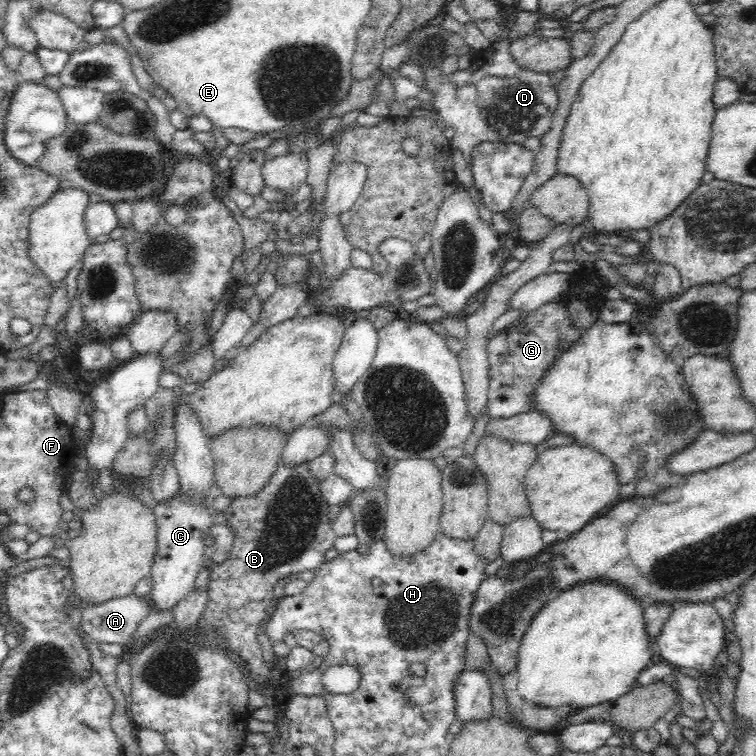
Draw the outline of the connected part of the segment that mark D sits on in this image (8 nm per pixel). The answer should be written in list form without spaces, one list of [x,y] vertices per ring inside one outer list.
[[[502,36],[491,42],[481,53],[477,53],[466,70],[457,70],[450,75],[442,74],[440,65],[420,67],[424,76],[424,85],[420,88],[434,95],[427,103],[432,105],[433,113],[439,122],[456,131],[456,140],[451,143],[451,147],[462,150],[468,169],[471,169],[472,165],[470,157],[473,148],[481,142],[496,141],[508,145],[522,145],[526,139],[532,136],[540,137],[550,129],[553,113],[557,108],[555,83],[547,73],[526,70],[516,64],[510,53],[510,44],[512,41]]]

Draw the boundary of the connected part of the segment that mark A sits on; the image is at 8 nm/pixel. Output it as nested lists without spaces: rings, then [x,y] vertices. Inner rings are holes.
[[[133,591],[128,596],[85,606],[80,626],[87,636],[100,643],[124,646],[133,641],[138,624],[154,612],[150,598],[137,596]]]

